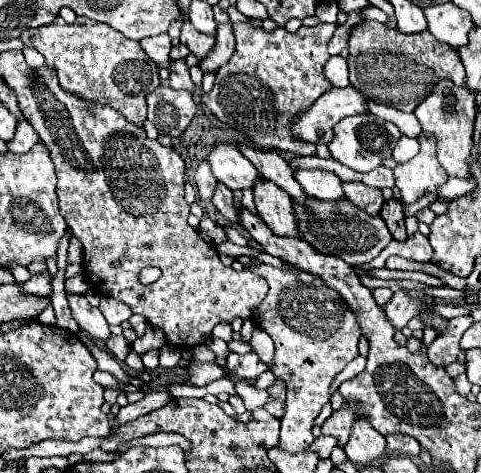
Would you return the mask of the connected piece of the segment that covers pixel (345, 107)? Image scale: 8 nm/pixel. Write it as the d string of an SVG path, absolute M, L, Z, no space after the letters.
M352 86L330 88L296 122L292 134L304 142L328 144L334 138L334 126L354 114L368 114L366 98Z

